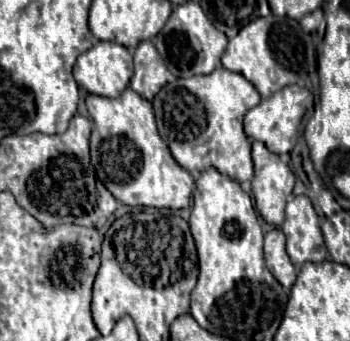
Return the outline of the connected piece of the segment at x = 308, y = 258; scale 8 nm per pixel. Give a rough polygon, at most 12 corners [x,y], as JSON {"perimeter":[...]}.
{"perimeter":[[307,196],[287,202],[281,230],[295,266],[327,260]]}

